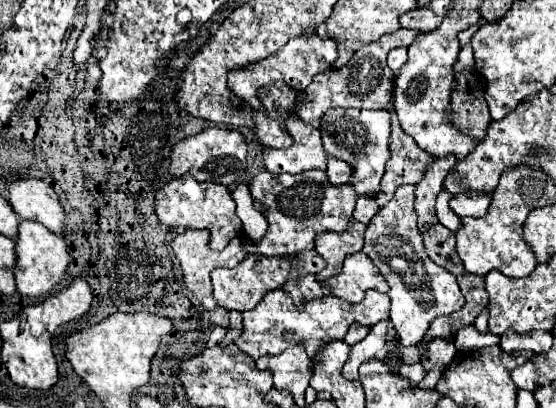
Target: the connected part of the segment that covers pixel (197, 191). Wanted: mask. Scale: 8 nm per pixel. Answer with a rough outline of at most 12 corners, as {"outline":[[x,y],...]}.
{"outline":[[178,177],[154,195],[158,223],[208,229],[222,251],[242,233],[230,191]]}

